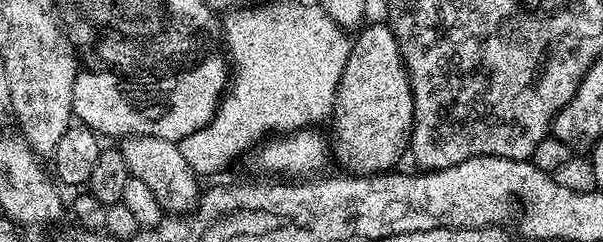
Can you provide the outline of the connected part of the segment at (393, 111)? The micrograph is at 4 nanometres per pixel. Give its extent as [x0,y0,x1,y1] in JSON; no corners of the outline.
[333,23,413,176]

